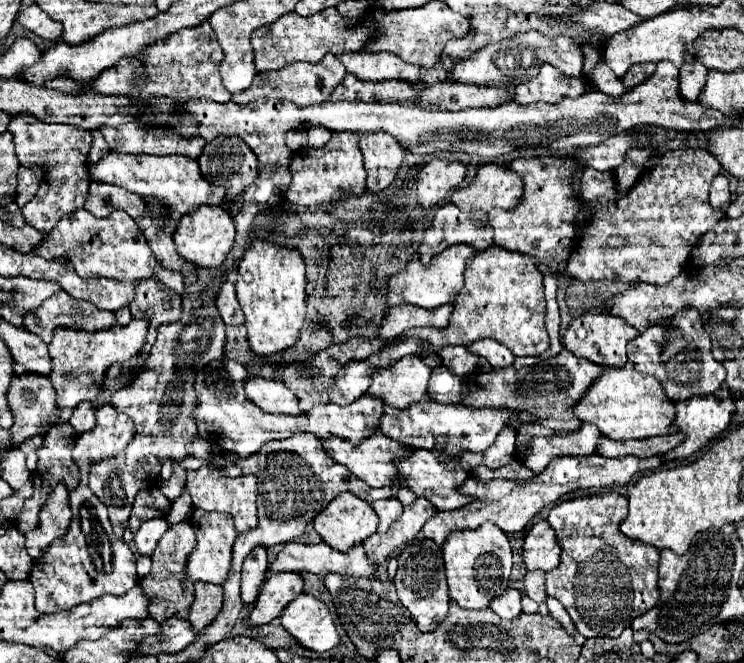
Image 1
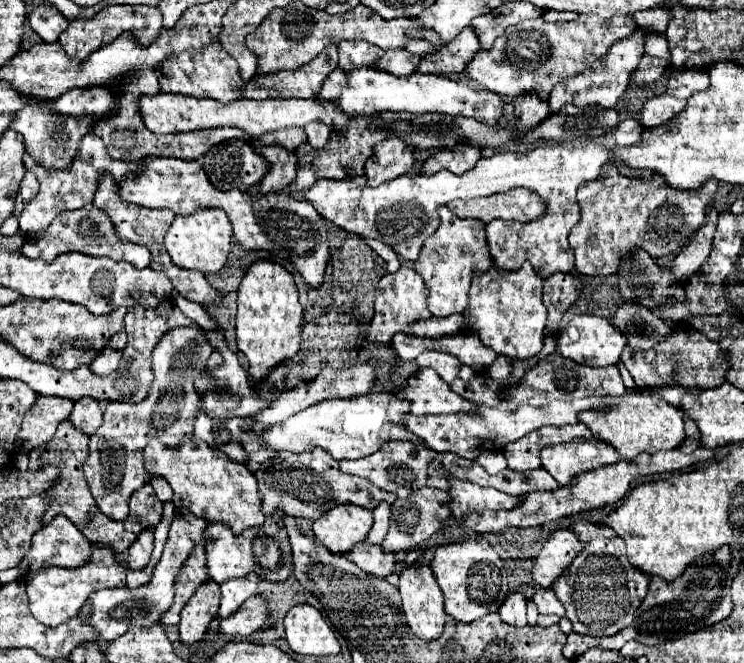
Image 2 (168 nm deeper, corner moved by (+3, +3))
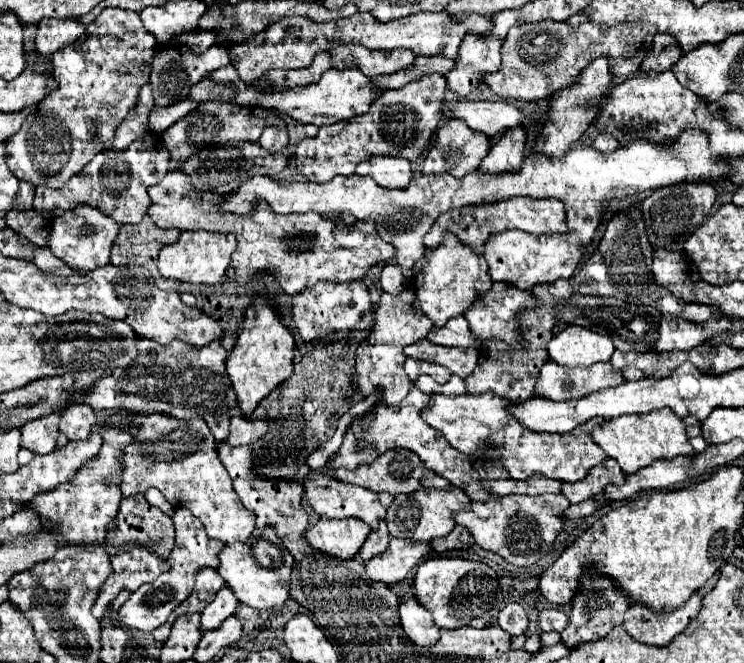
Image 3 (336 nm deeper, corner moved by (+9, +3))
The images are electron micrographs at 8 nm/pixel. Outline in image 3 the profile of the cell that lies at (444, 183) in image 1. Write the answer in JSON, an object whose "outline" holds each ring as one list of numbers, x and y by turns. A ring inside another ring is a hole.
{"outline":[[450,119,450,121,440,125,436,143,434,143,432,151,426,155,424,163,422,163,424,175,452,173,454,177,464,177,464,175,478,169,482,157,486,157,488,151,490,151,490,137,486,137,484,133,478,133,478,131,472,131,464,121]]}

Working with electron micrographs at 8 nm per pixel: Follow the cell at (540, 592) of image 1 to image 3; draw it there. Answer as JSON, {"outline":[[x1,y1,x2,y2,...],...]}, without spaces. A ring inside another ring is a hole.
{"outline":[[544,609,538,621,542,631,564,631,568,625,568,615,560,609]]}

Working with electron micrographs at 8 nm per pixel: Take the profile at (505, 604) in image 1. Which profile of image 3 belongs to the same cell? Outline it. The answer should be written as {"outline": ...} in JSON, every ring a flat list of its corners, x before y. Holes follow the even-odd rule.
{"outline":[[510,603,506,605,502,611,500,611,500,617,498,617,498,625,510,633,512,637,518,637,518,635,524,635,526,629,528,629,528,615,524,611,524,607,520,603]]}

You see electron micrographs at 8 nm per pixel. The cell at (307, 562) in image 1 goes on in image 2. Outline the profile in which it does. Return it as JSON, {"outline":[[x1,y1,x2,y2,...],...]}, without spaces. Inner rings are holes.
{"outline":[[366,541,356,545,356,549,352,549,352,553,344,553,344,557,350,559,352,563,356,563,364,573,370,573,376,577,388,577,398,563,398,559,394,559,394,555,386,553,380,545,368,545]]}

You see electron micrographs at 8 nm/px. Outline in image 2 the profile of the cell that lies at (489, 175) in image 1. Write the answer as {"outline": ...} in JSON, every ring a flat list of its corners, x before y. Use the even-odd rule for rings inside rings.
{"outline":[[510,189,508,193,496,193,496,195,490,195,490,197,476,197,476,199,468,199,468,201,456,199,456,201,448,203,448,209,458,217,474,217,474,219,482,219,484,223,488,223,492,219,532,221,532,219,536,219,544,213,544,203,530,189]]}

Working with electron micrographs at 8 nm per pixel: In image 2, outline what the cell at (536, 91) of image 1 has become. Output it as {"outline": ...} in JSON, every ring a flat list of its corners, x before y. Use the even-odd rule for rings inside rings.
{"outline":[[524,93,524,97,514,97,516,129,526,133,536,127,544,117,548,117,548,101,540,101,536,93]]}

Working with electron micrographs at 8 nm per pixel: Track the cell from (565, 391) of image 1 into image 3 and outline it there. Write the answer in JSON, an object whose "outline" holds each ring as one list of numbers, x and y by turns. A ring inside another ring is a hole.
{"outline":[[546,361,534,391,552,401,570,401,606,387,618,387,622,383,622,369,614,369,610,363,596,363,590,367,560,367,554,361]]}

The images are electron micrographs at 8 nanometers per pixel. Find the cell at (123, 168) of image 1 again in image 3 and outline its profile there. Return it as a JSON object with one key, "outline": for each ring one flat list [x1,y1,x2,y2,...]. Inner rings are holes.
{"outline":[[170,171,158,185,148,189,152,205,148,207,148,215,154,219,154,223,162,229,180,229,180,231,214,231,214,233,234,233,238,239,238,263,248,263,256,269,260,275,274,275,280,291,286,295,296,295,304,287,312,287,318,281,332,281,332,283,344,283,352,279,364,277,374,265,388,263,394,259,394,245,378,239,378,231,374,221,356,221,352,225,346,225,342,220,332,221,328,217,322,217,318,213,304,213,304,215,278,215,272,213,270,207,262,201,252,215,224,215,218,211,220,203,226,201,226,195,212,195,212,193,200,193,190,185,190,177,182,171]]}

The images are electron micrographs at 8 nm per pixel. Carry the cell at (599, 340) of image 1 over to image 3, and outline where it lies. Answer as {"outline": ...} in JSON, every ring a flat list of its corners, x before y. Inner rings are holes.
{"outline":[[568,325,548,343,548,357,562,367,586,367,598,361,610,361,614,353,612,339,586,327]]}

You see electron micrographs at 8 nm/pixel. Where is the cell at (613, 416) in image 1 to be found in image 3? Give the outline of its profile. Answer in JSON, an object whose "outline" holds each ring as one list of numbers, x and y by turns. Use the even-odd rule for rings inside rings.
{"outline":[[658,409,646,415,622,415,614,421,606,421,598,425,592,433,592,439,606,451,608,457,616,459,624,475,632,475,656,459,674,459,678,455,694,457,694,449,686,435,686,425,680,417,674,417,670,409]]}

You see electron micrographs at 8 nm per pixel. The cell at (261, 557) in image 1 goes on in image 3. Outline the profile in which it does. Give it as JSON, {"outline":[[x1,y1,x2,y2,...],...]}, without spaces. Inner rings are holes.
{"outline":[[224,587,218,593,218,597,210,605,206,605,206,609,200,613,202,615,202,619,200,619,202,633,210,631,210,629,218,629,226,621,226,617,230,617,236,611,236,607,238,607,238,599,234,597,232,589]]}

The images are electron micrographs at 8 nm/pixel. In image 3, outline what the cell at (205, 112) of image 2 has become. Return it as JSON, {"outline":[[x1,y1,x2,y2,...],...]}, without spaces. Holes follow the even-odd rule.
{"outline":[[188,99,178,101,178,103,170,105,170,107,154,107,154,109,152,109,152,115,150,115,150,129,160,135,160,133,164,133,174,121,178,121,178,119,182,119,186,113,190,113,194,107,196,107,196,103,194,103,194,101,188,101]]}

